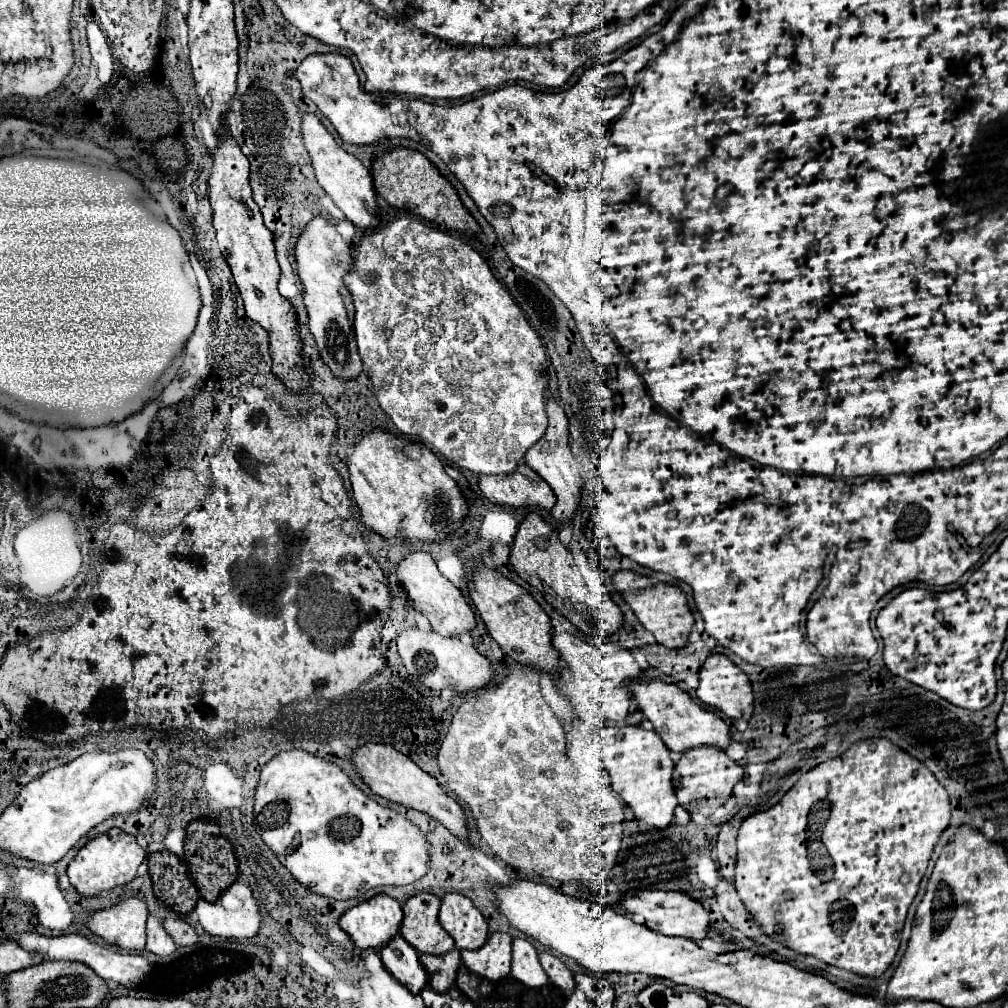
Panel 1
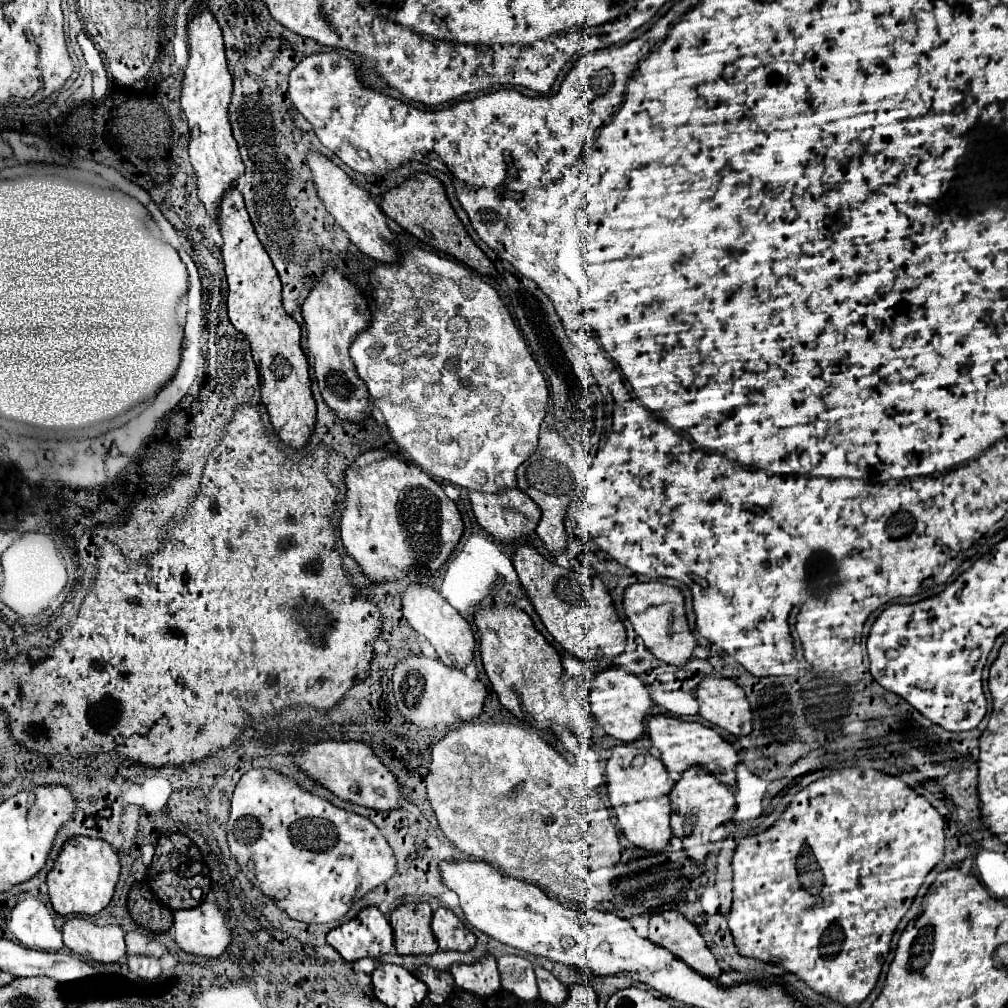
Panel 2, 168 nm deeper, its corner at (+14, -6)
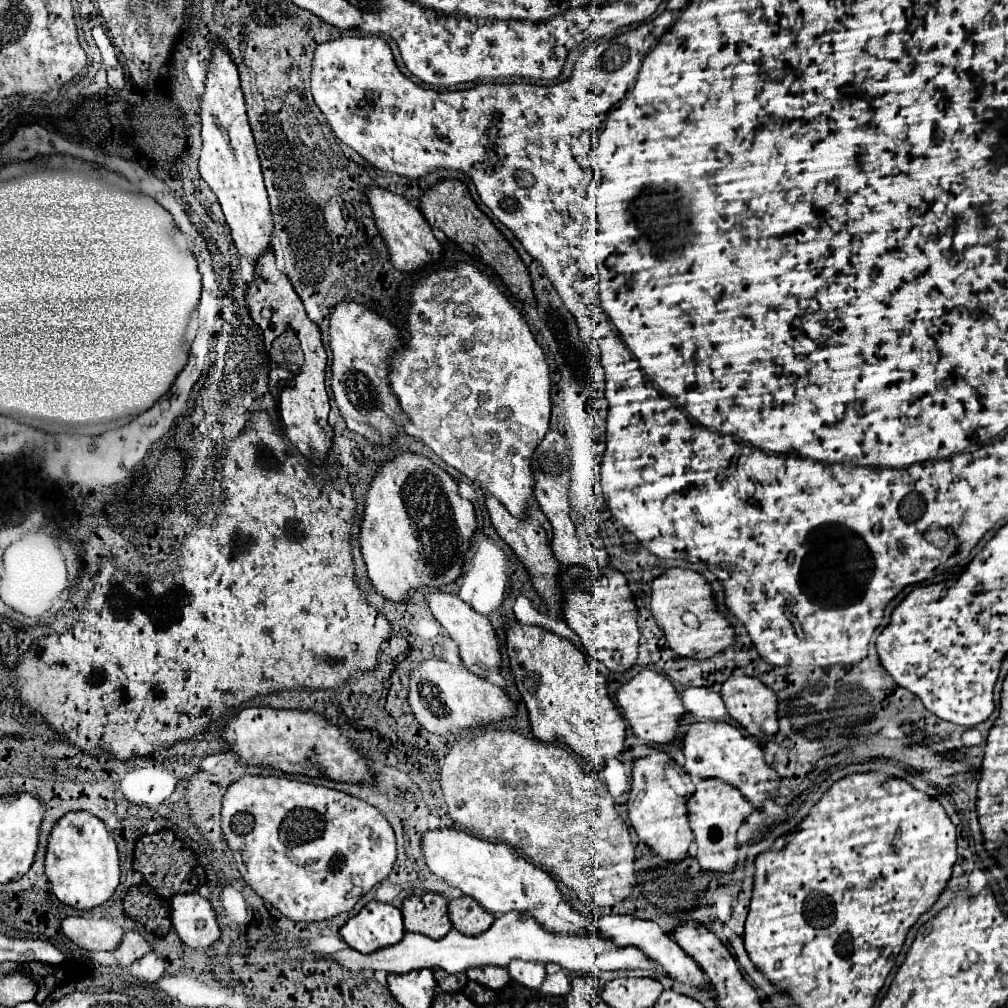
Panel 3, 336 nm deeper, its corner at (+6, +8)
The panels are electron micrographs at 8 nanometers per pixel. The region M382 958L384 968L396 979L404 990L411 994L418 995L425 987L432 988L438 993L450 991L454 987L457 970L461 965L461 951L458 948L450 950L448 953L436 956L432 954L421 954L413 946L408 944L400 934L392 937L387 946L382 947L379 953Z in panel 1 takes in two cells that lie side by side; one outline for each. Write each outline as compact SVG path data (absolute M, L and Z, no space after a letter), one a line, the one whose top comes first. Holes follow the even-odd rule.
M400 934L392 937L379 953L384 968L396 979L404 990L418 995L428 983L428 973L419 962L419 952L408 944Z
M454 948L440 956L419 953L419 962L428 973L427 987L438 993L444 993L455 985L457 970L462 963L461 951Z

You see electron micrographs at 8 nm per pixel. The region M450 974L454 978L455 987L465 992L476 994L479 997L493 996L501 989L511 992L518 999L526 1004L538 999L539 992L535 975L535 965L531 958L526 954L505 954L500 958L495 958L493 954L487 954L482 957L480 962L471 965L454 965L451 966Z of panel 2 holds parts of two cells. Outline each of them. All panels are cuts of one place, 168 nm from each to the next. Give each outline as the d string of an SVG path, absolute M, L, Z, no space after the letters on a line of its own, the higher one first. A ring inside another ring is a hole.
M505 954L497 958L501 989L511 992L526 1004L538 999L535 965L526 954Z
M493 954L483 956L475 964L451 966L450 974L455 987L479 997L493 996L501 990L497 958Z

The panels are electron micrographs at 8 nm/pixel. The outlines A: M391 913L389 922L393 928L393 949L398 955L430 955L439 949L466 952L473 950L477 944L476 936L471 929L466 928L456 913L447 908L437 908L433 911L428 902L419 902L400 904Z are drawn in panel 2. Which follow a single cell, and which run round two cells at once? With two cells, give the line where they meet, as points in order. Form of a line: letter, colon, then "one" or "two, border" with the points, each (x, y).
A: two, border (433, 911), (430, 926), (439, 948)

